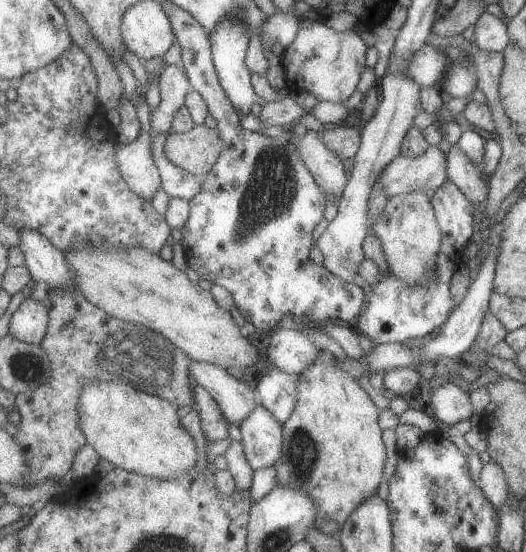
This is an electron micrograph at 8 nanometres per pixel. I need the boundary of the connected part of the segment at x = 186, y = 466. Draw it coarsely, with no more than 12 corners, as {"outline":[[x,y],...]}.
{"outline":[[88,379],[89,444],[118,468],[163,480],[198,463],[170,400]]}

